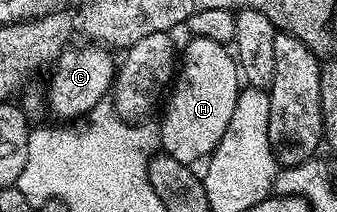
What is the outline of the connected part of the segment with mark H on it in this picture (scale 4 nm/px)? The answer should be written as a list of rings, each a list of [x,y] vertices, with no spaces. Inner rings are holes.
[[[192,37],[181,50],[178,68],[164,108],[164,119],[158,123],[161,150],[184,164],[195,164],[196,160],[207,158],[221,141],[234,112],[240,92],[240,72],[235,56],[225,45],[215,43],[212,39]]]

